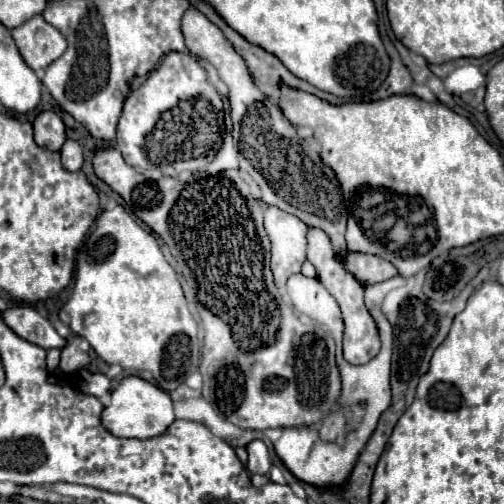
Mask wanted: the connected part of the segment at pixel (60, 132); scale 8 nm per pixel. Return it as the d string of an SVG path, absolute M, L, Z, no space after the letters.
M43 110L35 116L33 132L35 132L35 142L49 150L59 150L67 140L63 120L51 110Z

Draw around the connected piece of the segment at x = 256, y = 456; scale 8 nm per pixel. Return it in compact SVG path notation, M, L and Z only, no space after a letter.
M253 440L247 446L249 452L249 472L251 474L261 474L261 476L269 476L269 468L271 468L271 458L269 458L269 450L261 440Z

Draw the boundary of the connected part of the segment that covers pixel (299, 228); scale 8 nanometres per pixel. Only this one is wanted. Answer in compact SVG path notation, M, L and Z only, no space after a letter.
M269 206L265 210L265 230L271 240L271 272L275 286L283 288L287 278L301 272L307 260L307 226L297 216Z

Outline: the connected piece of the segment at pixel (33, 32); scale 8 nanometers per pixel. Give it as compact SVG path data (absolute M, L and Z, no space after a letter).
M33 16L25 24L11 30L11 36L19 46L23 60L33 70L47 68L67 50L65 36L55 26L45 22L43 16Z

